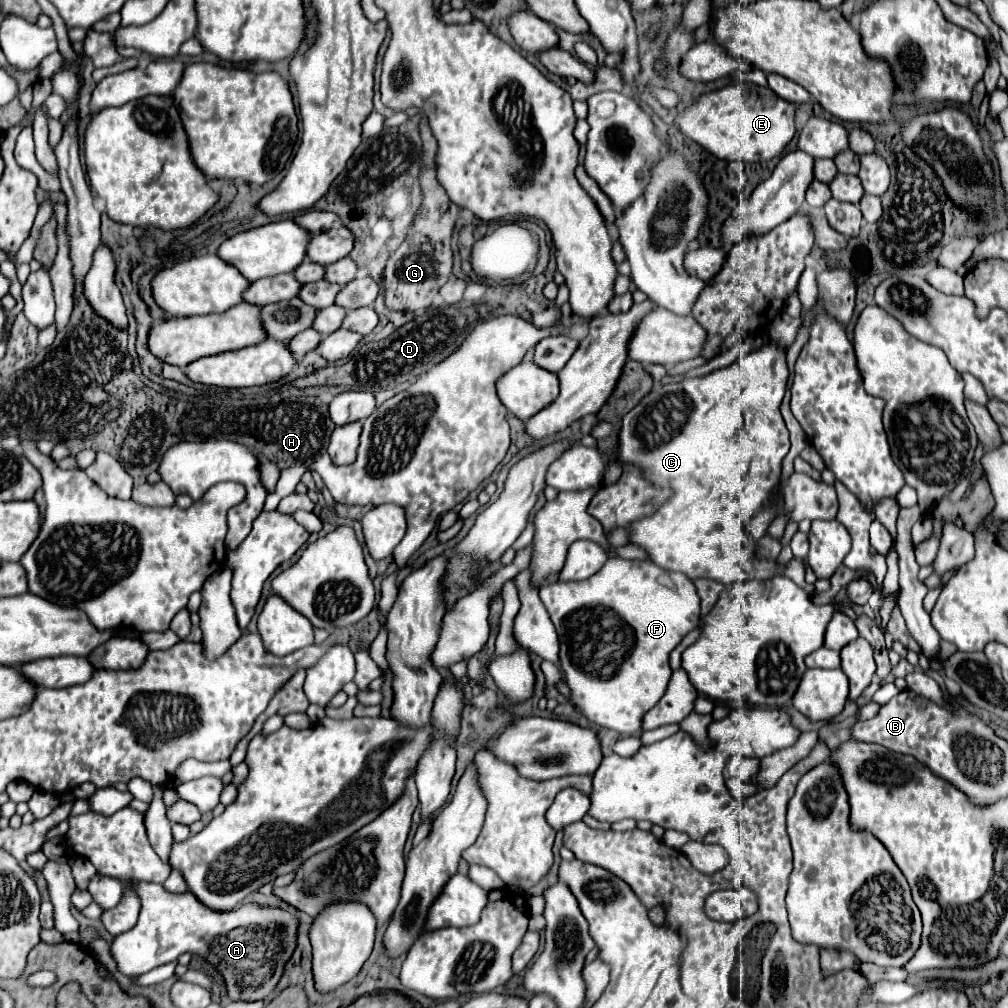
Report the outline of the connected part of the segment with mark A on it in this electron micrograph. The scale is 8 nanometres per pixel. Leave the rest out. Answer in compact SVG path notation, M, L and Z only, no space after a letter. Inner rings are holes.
M134 882L134 892L138 894L140 906L142 906L140 920L132 930L114 936L112 946L110 946L110 954L116 960L116 966L124 976L136 978L156 966L174 962L184 952L192 952L192 954L206 958L210 964L214 964L222 972L230 1000L258 1000L258 998L266 1000L272 994L274 986L278 984L282 976L284 964L288 962L288 958L292 956L296 948L298 922L292 914L280 908L260 906L254 902L244 904L230 912L212 912L204 908L204 904L200 904L196 896L190 892L172 894L172 892L166 892L160 884L150 884L150 882Z

